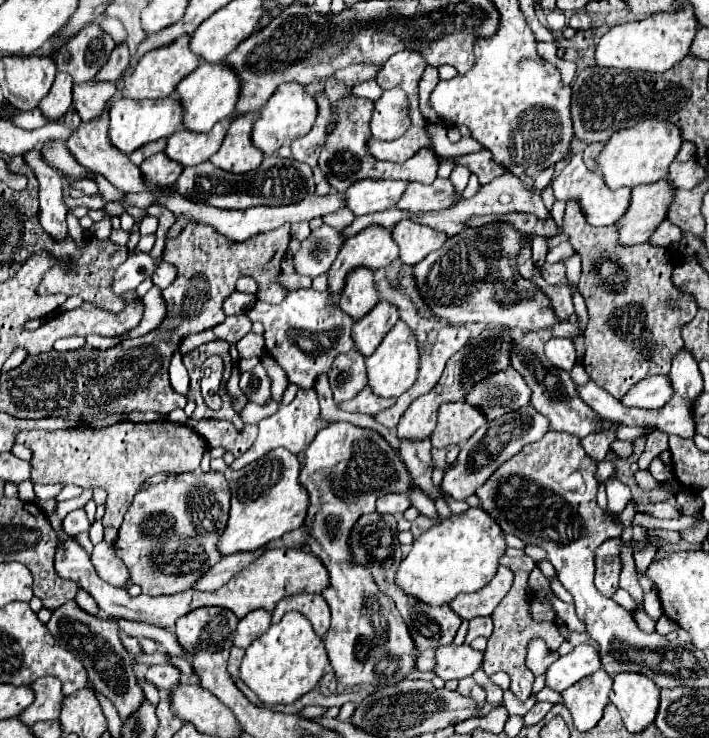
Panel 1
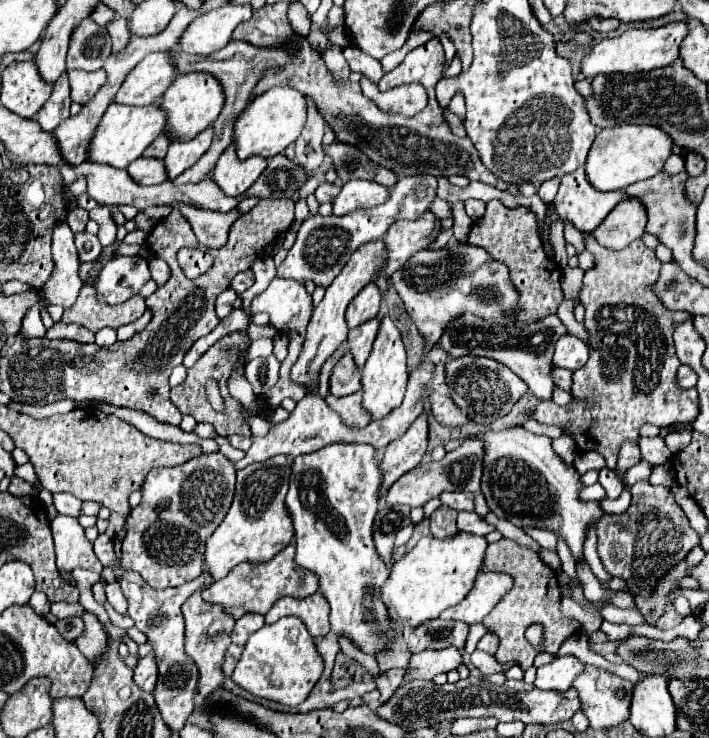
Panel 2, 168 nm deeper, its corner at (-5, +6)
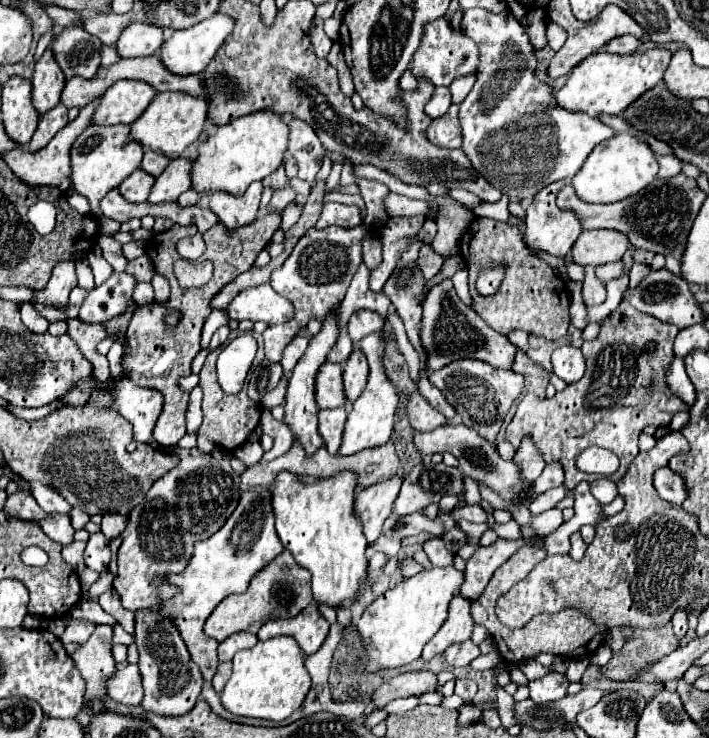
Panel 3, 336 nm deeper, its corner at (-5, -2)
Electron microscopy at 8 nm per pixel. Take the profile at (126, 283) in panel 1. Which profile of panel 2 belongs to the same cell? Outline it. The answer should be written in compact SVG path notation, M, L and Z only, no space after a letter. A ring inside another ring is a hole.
M118 256L110 260L98 278L98 300L106 304L118 304L138 294L138 290L150 280L148 260L140 256Z

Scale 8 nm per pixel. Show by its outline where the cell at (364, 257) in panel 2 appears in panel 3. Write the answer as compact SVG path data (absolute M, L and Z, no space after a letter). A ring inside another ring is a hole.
M334 310L326 316L326 320L322 320L320 334L312 336L306 354L300 358L300 362L296 364L296 368L290 374L290 382L288 382L288 390L286 390L286 404L284 404L284 412L286 412L284 424L292 432L294 440L298 440L302 444L306 456L312 456L318 448L322 448L322 438L318 436L318 406L314 400L314 378L316 378L318 368L326 362L328 352L336 344L338 334L340 334L340 328L336 324L336 310Z

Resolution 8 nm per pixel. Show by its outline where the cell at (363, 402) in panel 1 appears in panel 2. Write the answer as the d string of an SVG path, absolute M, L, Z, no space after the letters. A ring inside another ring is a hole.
M358 390L356 394L350 394L350 396L342 396L342 398L326 396L326 402L350 426L366 426L370 422L370 414L366 414L366 410L362 410L362 390Z

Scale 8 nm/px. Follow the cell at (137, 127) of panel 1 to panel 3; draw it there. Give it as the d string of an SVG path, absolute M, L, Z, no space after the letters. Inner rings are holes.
M92 124L74 140L74 144L70 148L70 168L72 168L70 182L72 182L72 188L78 194L88 198L88 204L90 204L92 214L96 218L102 216L102 212L100 212L102 196L108 190L116 188L142 162L142 156L144 156L142 146L138 146L136 142L122 146L128 132L130 132L130 126L126 126L126 124L118 124L118 126L94 126Z

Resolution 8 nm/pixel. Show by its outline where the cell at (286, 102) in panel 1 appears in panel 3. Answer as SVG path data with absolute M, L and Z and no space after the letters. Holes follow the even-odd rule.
M272 110L242 116L234 122L218 126L204 144L198 146L198 156L190 170L192 188L196 192L226 192L240 196L254 180L270 176L284 160L288 146L288 126Z

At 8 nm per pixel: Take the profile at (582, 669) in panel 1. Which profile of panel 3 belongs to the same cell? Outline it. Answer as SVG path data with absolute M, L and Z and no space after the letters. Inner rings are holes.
M550 672L544 678L528 682L530 700L538 702L538 704L546 704L546 702L554 702L554 700L564 698L566 688L568 688L568 680L564 674L558 674L558 672Z

